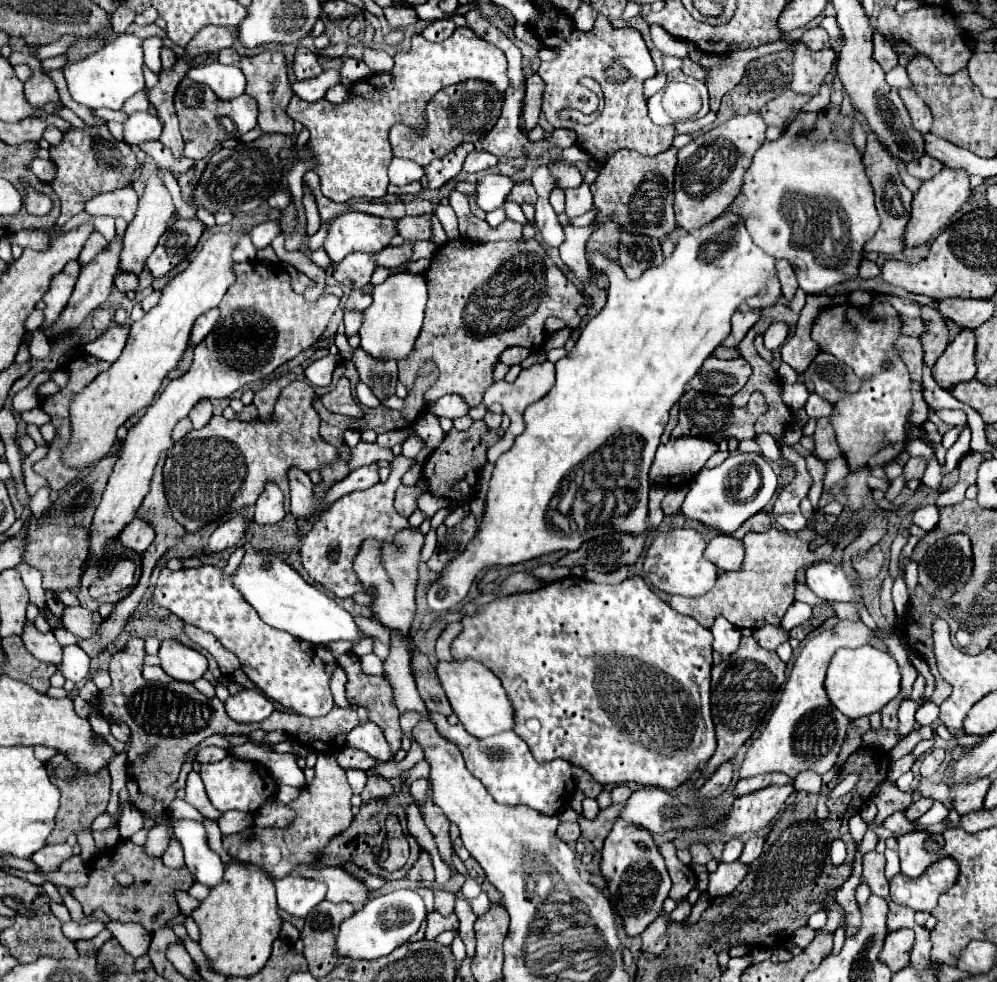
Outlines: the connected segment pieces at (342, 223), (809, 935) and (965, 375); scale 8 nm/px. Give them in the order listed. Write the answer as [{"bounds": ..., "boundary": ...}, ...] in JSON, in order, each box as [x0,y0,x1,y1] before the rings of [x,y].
[{"bounds":[325,212,397,262],"boundary":[[[347,212],[329,224],[325,250],[333,262],[341,262],[351,252],[381,252],[389,246],[395,234],[397,220],[377,218],[363,212]]]},{"bounds":[793,926,815,948],"boundary":[[[805,926],[805,928],[799,928],[793,936],[795,936],[795,942],[797,942],[801,948],[807,948],[807,946],[813,942],[813,938],[815,938],[815,930],[809,928],[809,926]]]},{"bounds":[933,330,977,390],"boundary":[[[961,330],[933,366],[933,380],[937,382],[937,386],[943,390],[951,390],[961,382],[969,382],[977,370],[973,354],[975,332]]]}]

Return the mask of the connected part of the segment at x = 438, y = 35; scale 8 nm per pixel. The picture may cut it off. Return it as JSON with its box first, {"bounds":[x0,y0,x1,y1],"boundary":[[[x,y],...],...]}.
{"bounds":[422,17,453,42],"boundary":[[[446,17],[431,23],[422,32],[422,35],[431,42],[442,42],[449,38],[453,32],[450,31],[450,17]]]}

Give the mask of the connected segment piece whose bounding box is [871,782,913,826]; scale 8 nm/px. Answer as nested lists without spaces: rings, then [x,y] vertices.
[[[883,782],[881,786],[877,786],[873,790],[873,796],[871,800],[875,802],[875,806],[879,808],[877,810],[877,816],[875,816],[875,824],[879,826],[887,816],[895,814],[895,812],[903,812],[907,810],[911,804],[913,804],[913,796],[907,794],[907,792],[901,792],[897,790],[897,786],[889,784],[889,782]]]

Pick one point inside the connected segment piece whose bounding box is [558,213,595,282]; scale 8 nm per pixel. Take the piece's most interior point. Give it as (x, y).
(572, 250)

